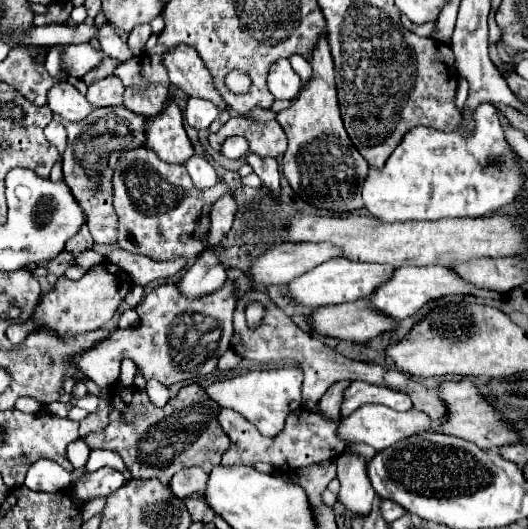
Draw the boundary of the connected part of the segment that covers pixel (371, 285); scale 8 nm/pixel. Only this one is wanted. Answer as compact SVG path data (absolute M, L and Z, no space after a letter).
M337 258L329 260L307 274L295 278L289 282L289 296L293 298L295 304L317 308L317 306L327 306L327 304L343 304L343 302L355 302L359 298L365 298L367 294L373 294L383 282L391 278L395 272L395 266L383 266L383 264L363 264L363 262L353 262L347 258Z

